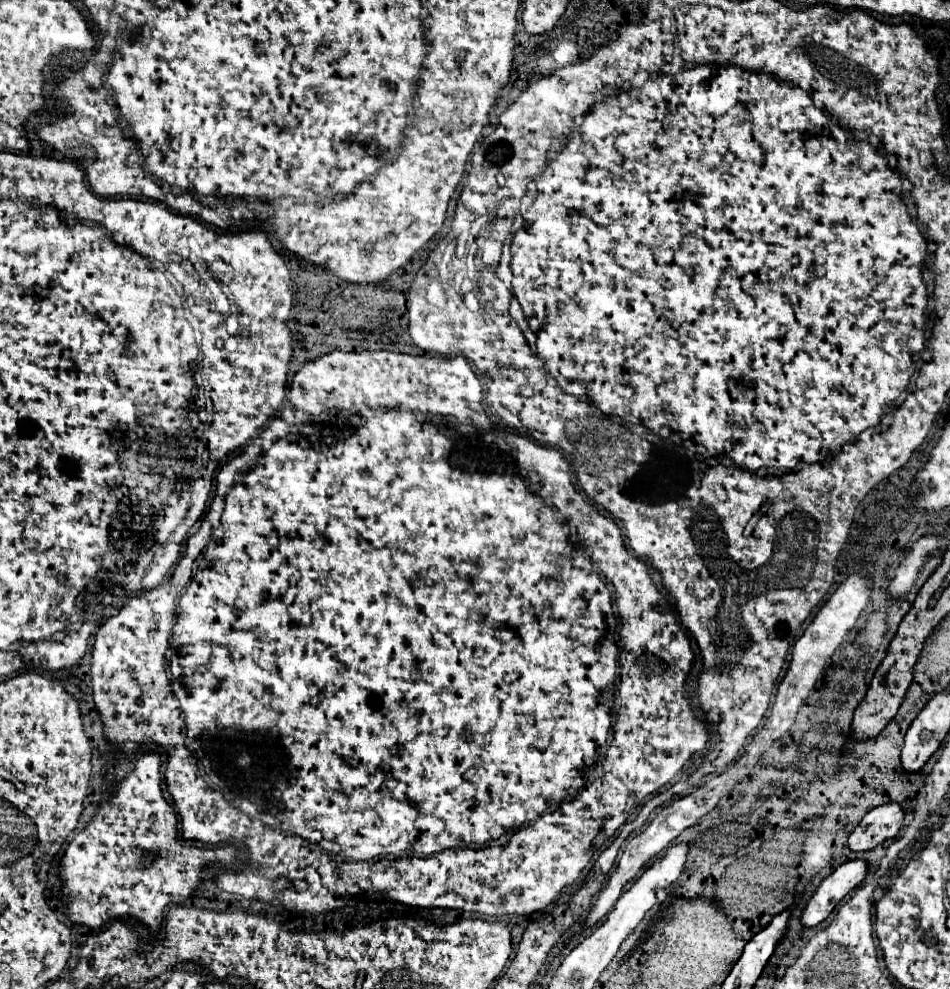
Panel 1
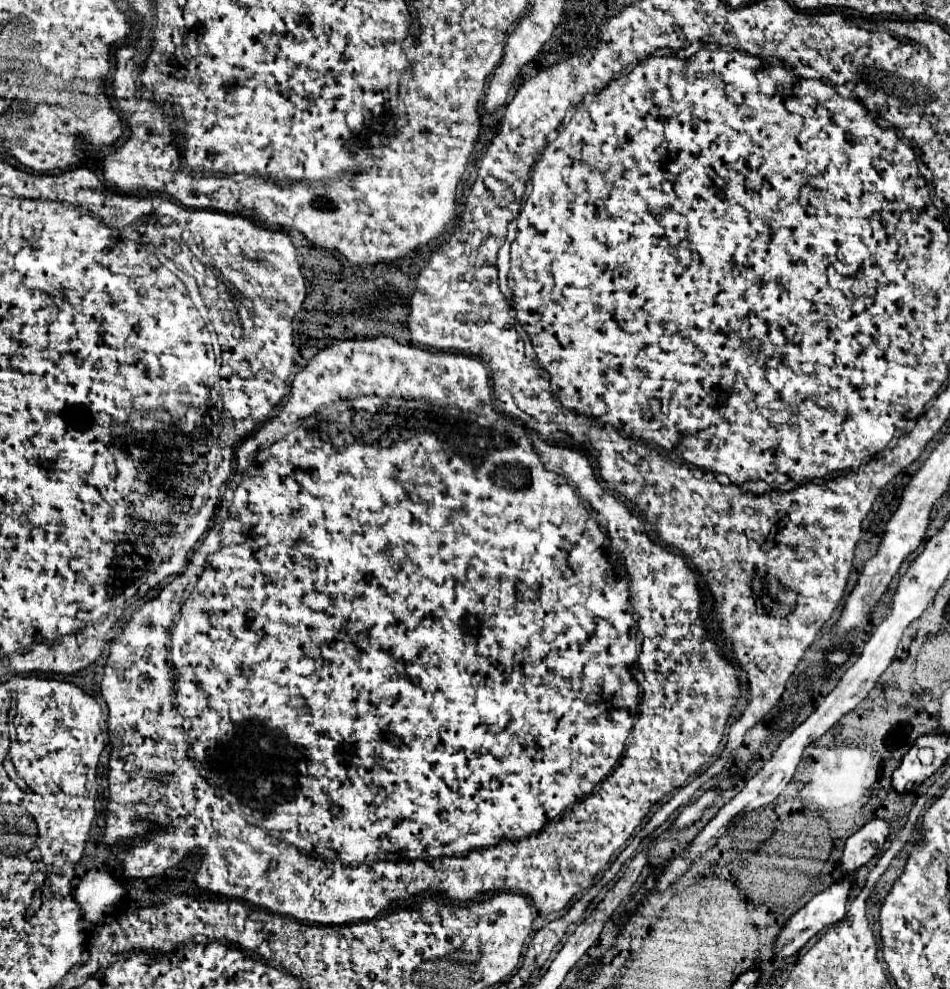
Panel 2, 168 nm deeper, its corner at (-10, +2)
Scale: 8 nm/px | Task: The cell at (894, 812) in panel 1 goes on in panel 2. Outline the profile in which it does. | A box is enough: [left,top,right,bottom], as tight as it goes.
[840,820,888,876]

